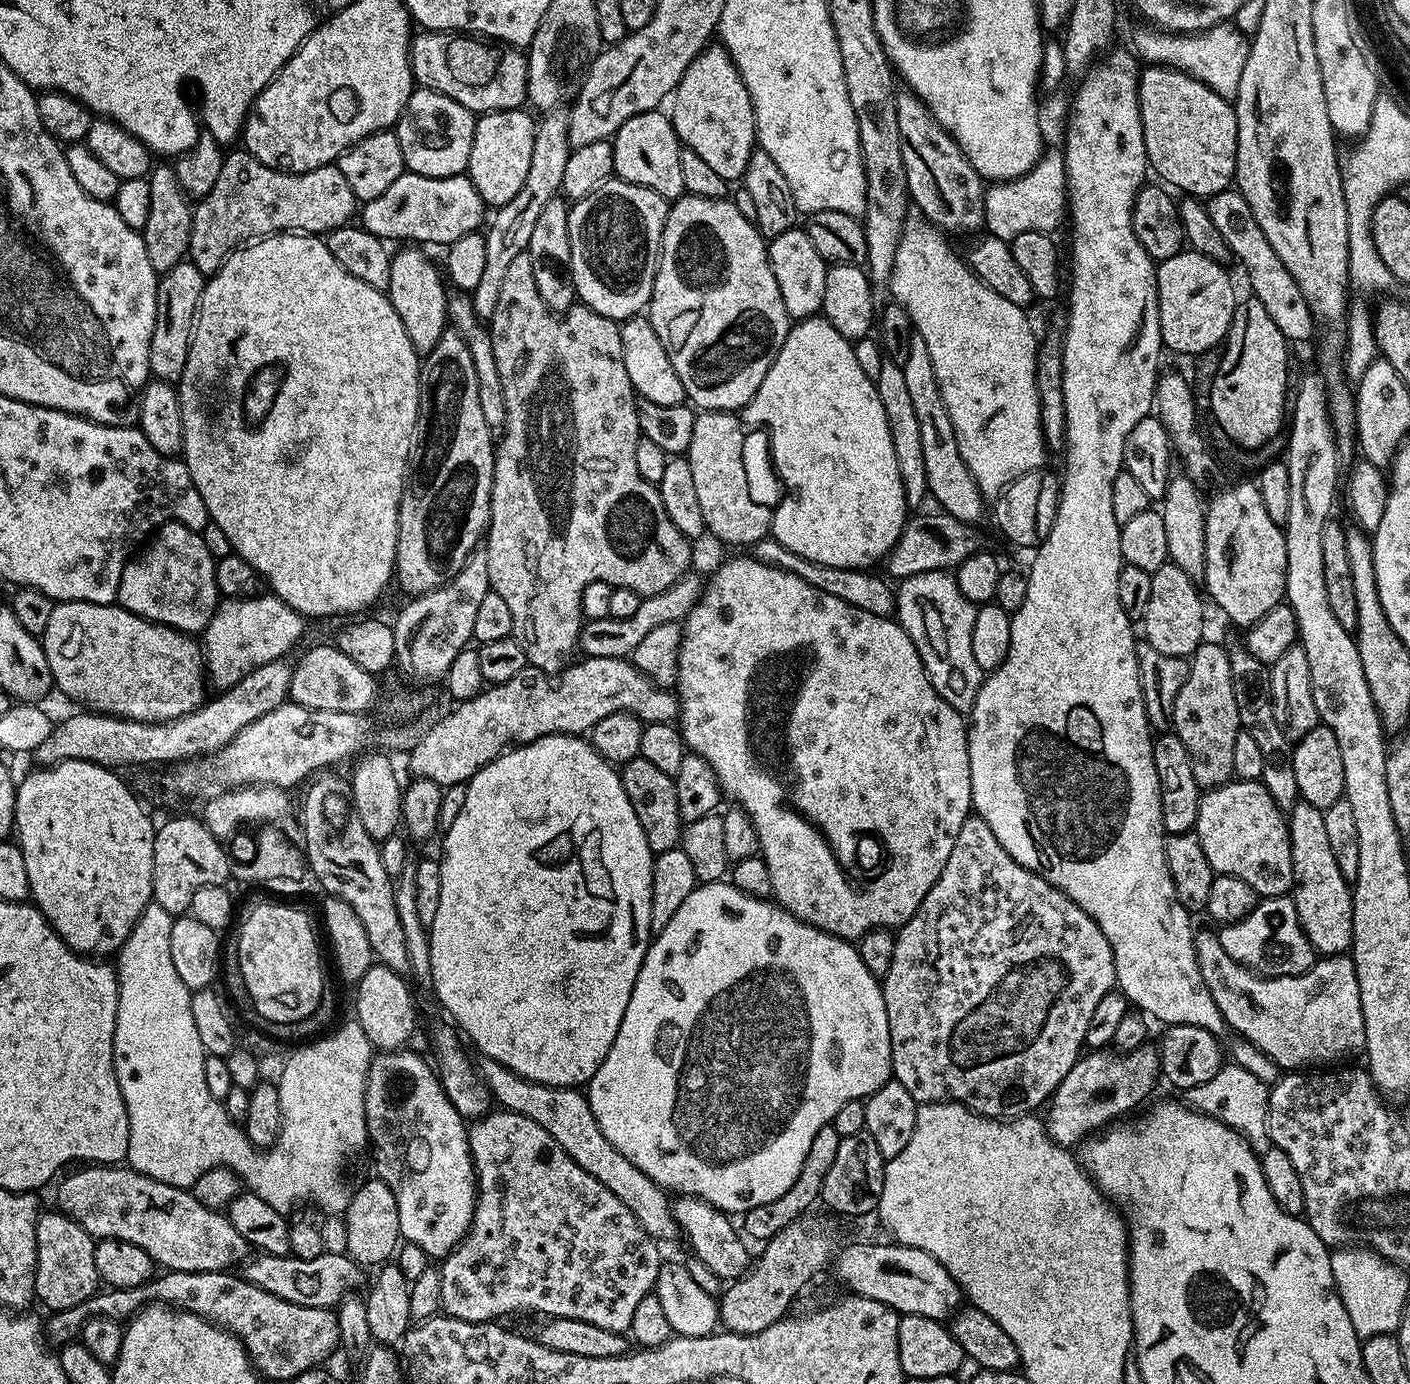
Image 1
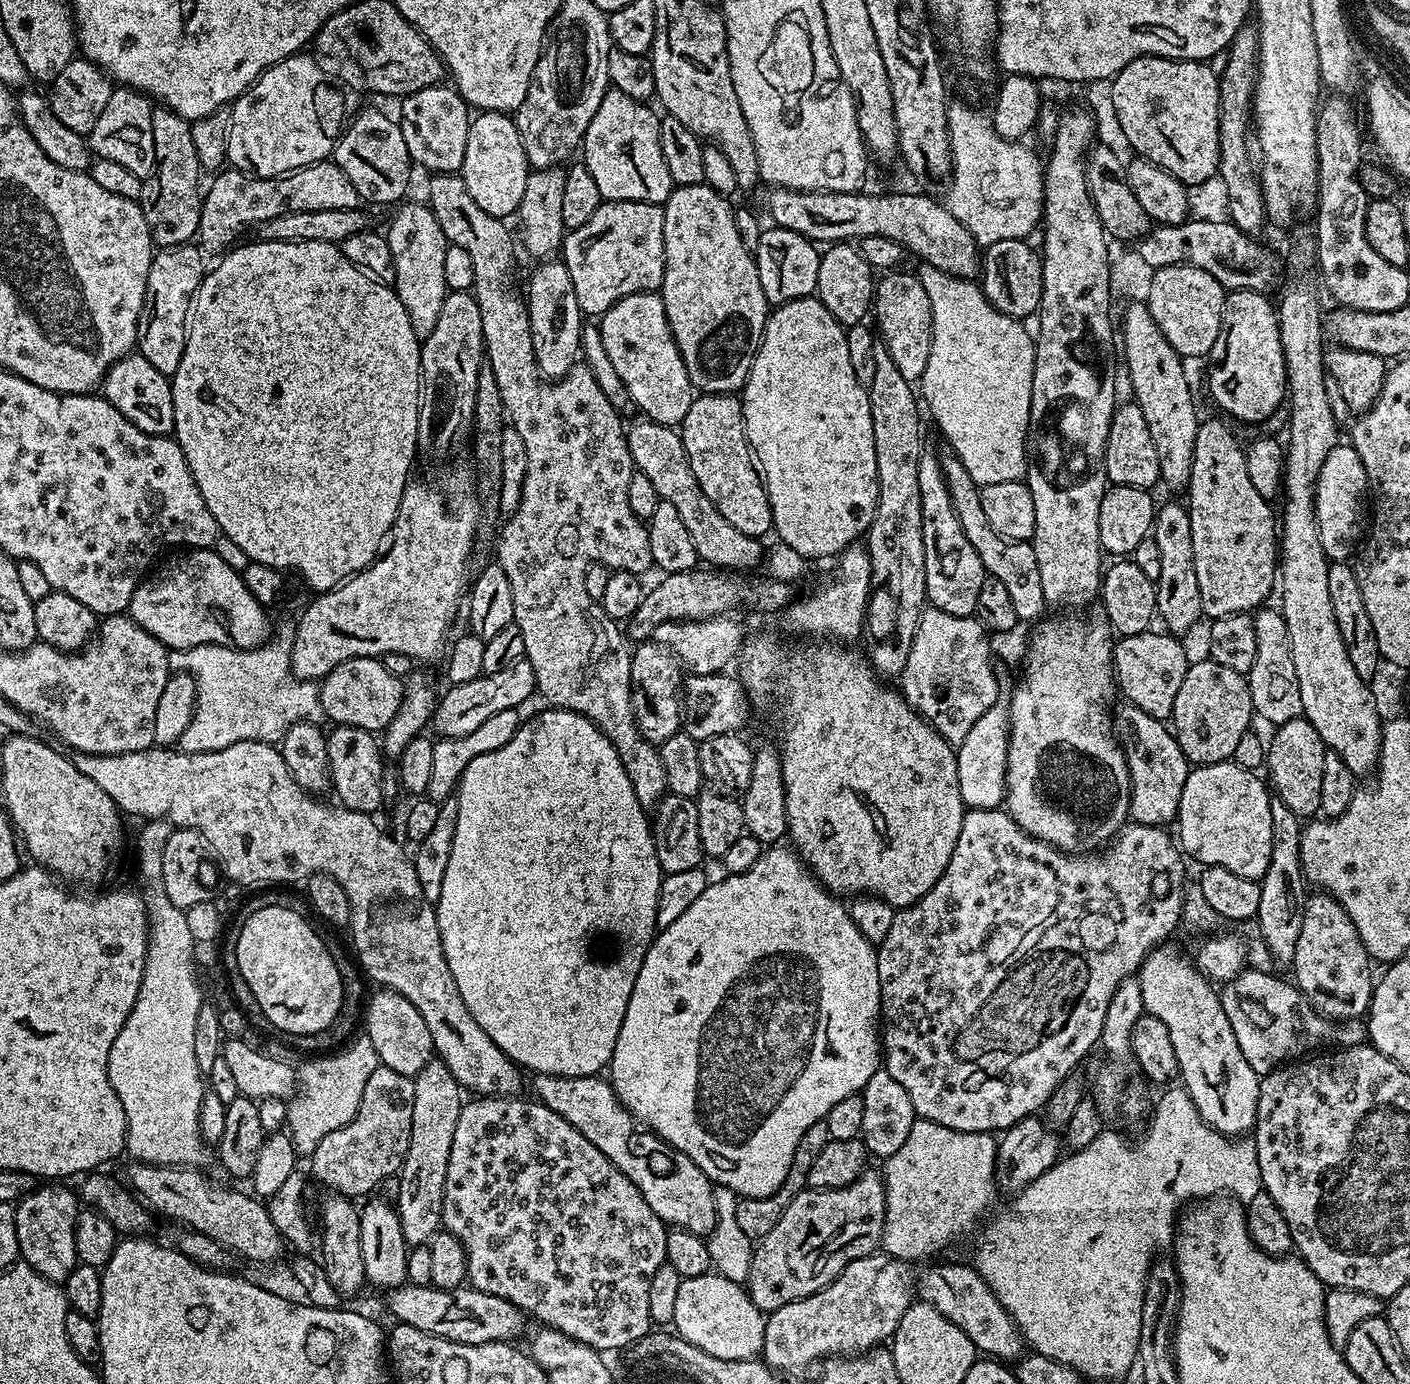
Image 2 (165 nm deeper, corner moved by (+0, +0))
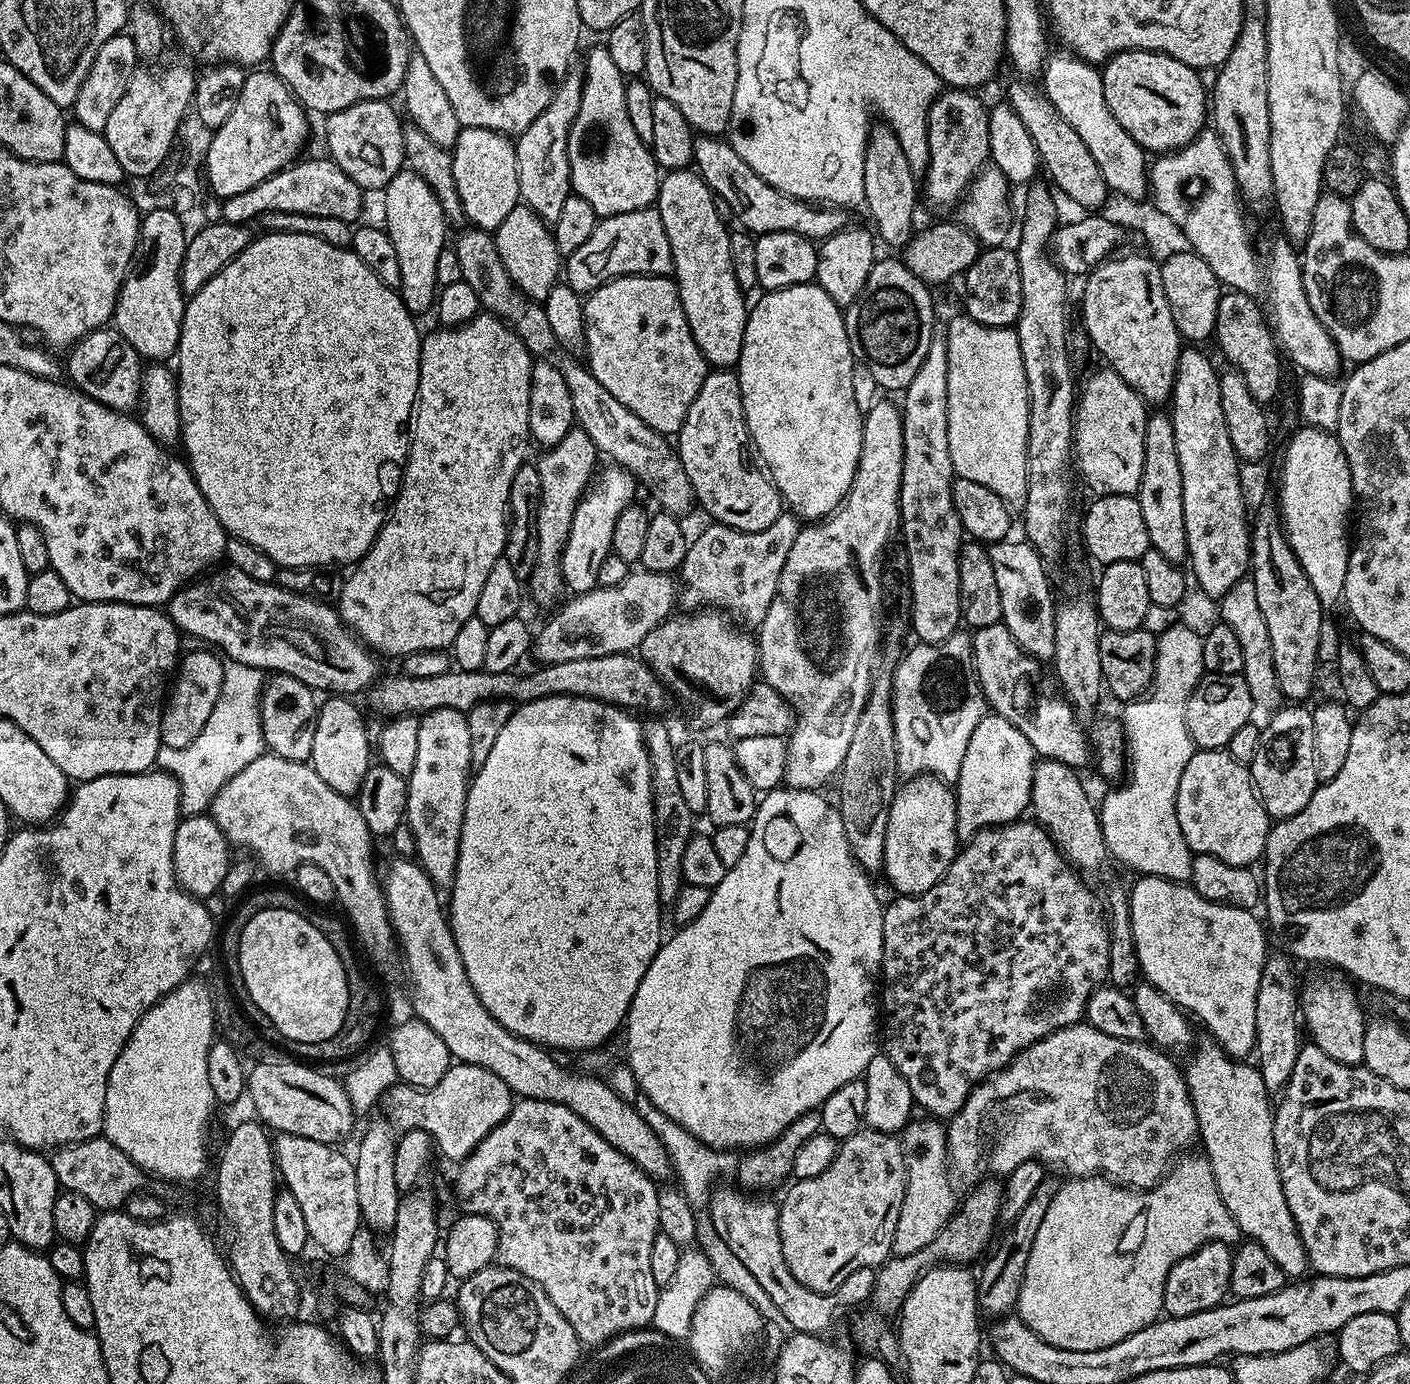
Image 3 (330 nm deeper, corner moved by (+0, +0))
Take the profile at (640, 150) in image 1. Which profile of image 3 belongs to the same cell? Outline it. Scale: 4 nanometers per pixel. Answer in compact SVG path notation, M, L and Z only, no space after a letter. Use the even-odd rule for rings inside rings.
M607 47L589 50L582 75L582 102L568 135L573 193L586 198L600 218L655 205L662 172L656 166L651 147L638 138L630 114L626 114L626 77L610 59Z

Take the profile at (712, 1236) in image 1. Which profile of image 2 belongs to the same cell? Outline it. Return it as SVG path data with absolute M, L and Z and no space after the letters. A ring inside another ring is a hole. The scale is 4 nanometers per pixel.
M536 1074L531 1077L530 1088L532 1084L533 1090L536 1091L535 1099L539 1103L554 1110L554 1114L561 1116L566 1122L570 1122L570 1126L574 1126L578 1134L590 1138L590 1142L594 1142L594 1146L598 1146L598 1150L602 1150L602 1154L606 1154L606 1158L610 1158L610 1162L614 1162L614 1166L618 1166L618 1170L622 1170L622 1174L626 1174L626 1178L630 1178L630 1182L638 1186L642 1198L646 1198L646 1206L650 1206L650 1210L658 1214L658 1218L665 1226L685 1228L699 1236L709 1237L716 1224L712 1181L701 1168L694 1166L694 1162L690 1162L690 1158L686 1158L686 1154L682 1154L677 1148L668 1147L656 1133L641 1127L636 1117L621 1104L611 1083L607 1079L600 1079L604 1078L599 1075L542 1076Z

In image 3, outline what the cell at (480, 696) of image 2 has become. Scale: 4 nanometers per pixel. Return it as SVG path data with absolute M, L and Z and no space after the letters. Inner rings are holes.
M643 570L629 571L628 577L618 586L609 588L595 587L590 592L582 592L571 597L569 604L564 604L544 625L540 632L535 633L530 649L531 655L540 659L541 665L553 664L554 662L570 662L574 658L598 658L609 656L619 652L631 653L639 649L646 634L654 630L664 620L673 615L672 604L678 600L678 584L667 572L645 572Z

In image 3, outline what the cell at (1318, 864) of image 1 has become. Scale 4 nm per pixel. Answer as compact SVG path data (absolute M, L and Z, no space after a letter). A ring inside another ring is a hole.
M1328 970L1325 976L1316 976L1308 985L1303 985L1298 996L1298 1004L1302 1009L1302 1024L1310 1035L1311 1043L1322 1050L1322 1054L1330 1054L1334 1062L1354 1064L1364 1063L1364 1026L1366 1015L1360 1000L1356 997L1353 981L1347 975L1336 970Z

